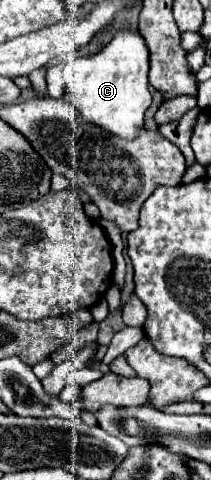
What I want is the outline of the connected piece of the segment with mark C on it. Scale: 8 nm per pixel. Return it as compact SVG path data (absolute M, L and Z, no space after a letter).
M120 30L98 54L94 56L78 56L74 62L64 66L62 72L62 98L72 104L86 122L96 124L98 128L122 136L124 140L132 140L144 128L144 112L150 106L152 98L148 92L148 48L138 32Z

